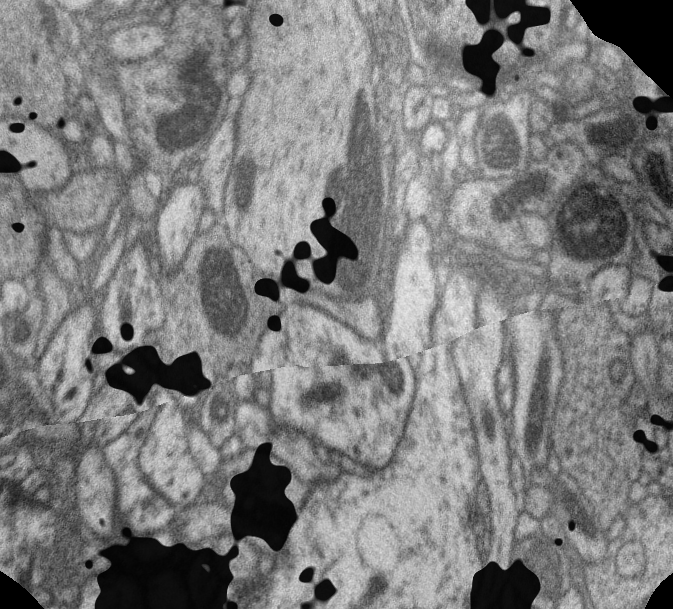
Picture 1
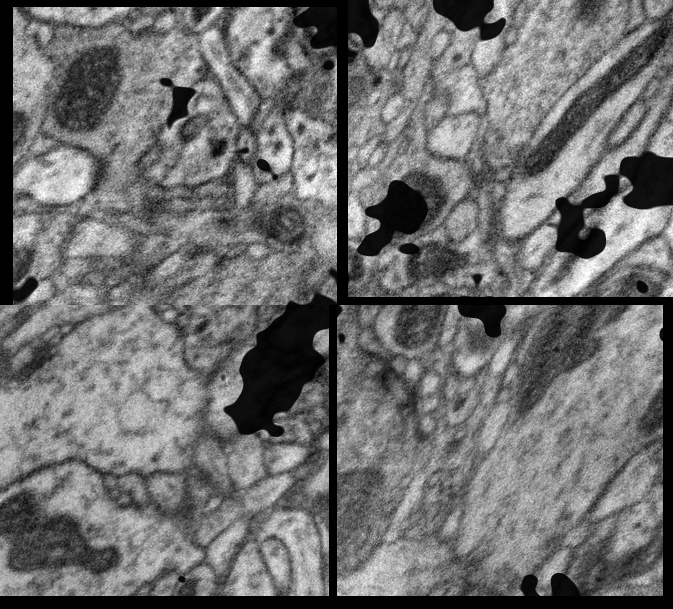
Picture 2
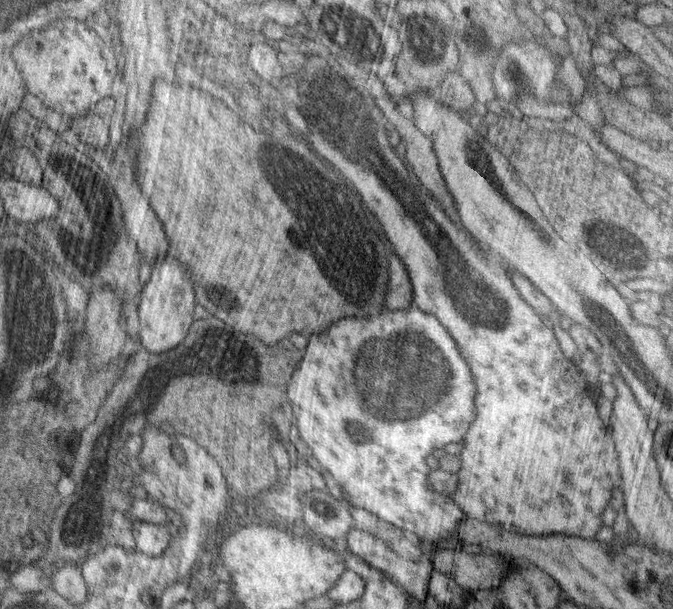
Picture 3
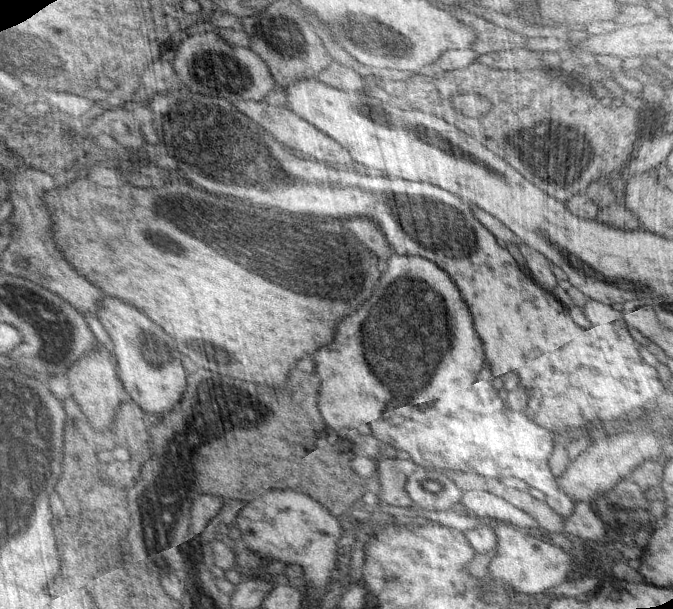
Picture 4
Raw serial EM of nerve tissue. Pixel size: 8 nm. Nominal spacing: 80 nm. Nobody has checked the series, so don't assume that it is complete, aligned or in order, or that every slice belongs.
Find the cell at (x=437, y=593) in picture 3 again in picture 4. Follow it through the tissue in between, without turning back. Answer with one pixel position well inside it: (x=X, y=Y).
(x=406, y=366)

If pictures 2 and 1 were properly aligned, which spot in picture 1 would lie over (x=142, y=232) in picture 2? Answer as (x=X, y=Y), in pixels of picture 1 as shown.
(x=101, y=211)

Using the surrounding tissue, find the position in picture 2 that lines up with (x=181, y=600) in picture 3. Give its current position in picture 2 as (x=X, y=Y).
(x=319, y=118)

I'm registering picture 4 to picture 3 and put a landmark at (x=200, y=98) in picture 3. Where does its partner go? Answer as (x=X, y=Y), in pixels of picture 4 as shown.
(x=82, y=181)

